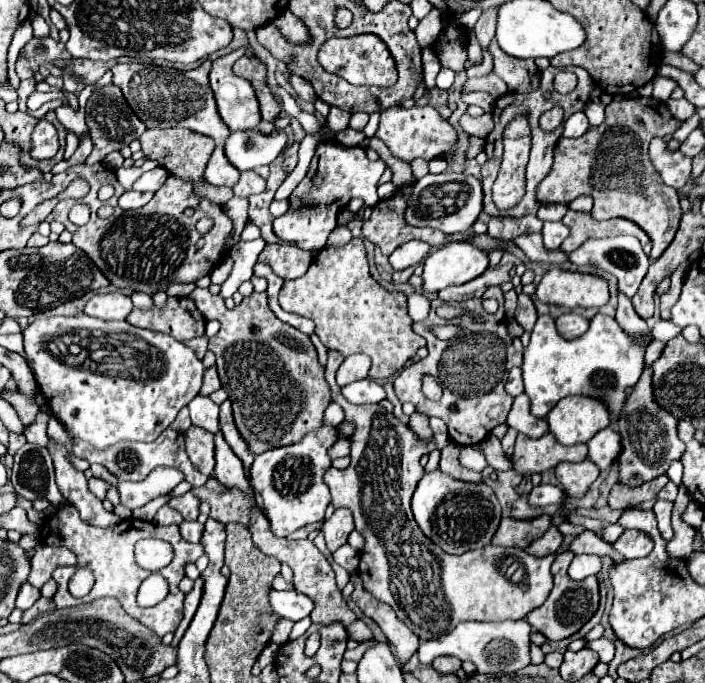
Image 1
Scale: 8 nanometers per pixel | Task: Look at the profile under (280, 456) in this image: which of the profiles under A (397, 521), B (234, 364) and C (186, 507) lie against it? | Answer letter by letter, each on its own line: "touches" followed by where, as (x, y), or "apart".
A: touches (327, 484)
B: touches (289, 444)
C: apart

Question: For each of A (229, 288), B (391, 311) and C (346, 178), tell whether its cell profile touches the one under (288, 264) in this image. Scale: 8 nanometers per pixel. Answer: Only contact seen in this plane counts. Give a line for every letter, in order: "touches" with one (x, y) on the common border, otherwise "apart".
A: touches (260, 253)
B: touches (302, 275)
C: touches (297, 245)

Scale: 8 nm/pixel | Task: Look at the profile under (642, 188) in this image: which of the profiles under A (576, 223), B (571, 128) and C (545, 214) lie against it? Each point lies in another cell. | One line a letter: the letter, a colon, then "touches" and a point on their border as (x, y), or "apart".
A: touches (630, 220)
B: touches (577, 136)
C: touches (554, 203)

